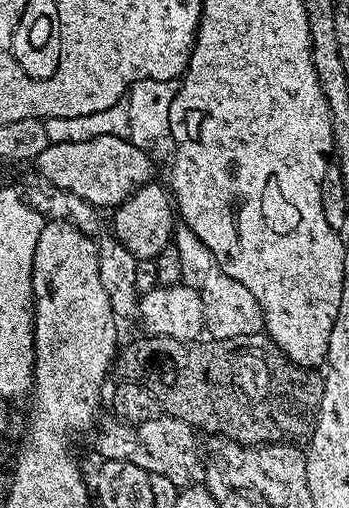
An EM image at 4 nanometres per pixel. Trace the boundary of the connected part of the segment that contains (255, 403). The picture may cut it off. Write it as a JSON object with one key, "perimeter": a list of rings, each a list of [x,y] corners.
{"perimeter":[[[260,332],[253,335],[235,336],[234,339],[212,339],[212,340],[194,340],[190,343],[180,342],[174,338],[168,338],[162,334],[156,336],[140,336],[134,342],[129,342],[125,347],[118,349],[115,354],[115,370],[118,370],[125,380],[140,380],[144,385],[150,387],[153,392],[153,398],[158,407],[166,415],[177,417],[185,421],[187,425],[192,426],[197,432],[206,430],[209,434],[222,434],[222,439],[236,442],[238,446],[263,446],[275,442],[292,443],[294,440],[308,439],[313,433],[313,425],[317,423],[317,413],[321,410],[321,401],[323,400],[323,388],[325,387],[324,377],[316,369],[300,366],[292,362],[279,347],[273,343],[273,339],[268,334]]]}

